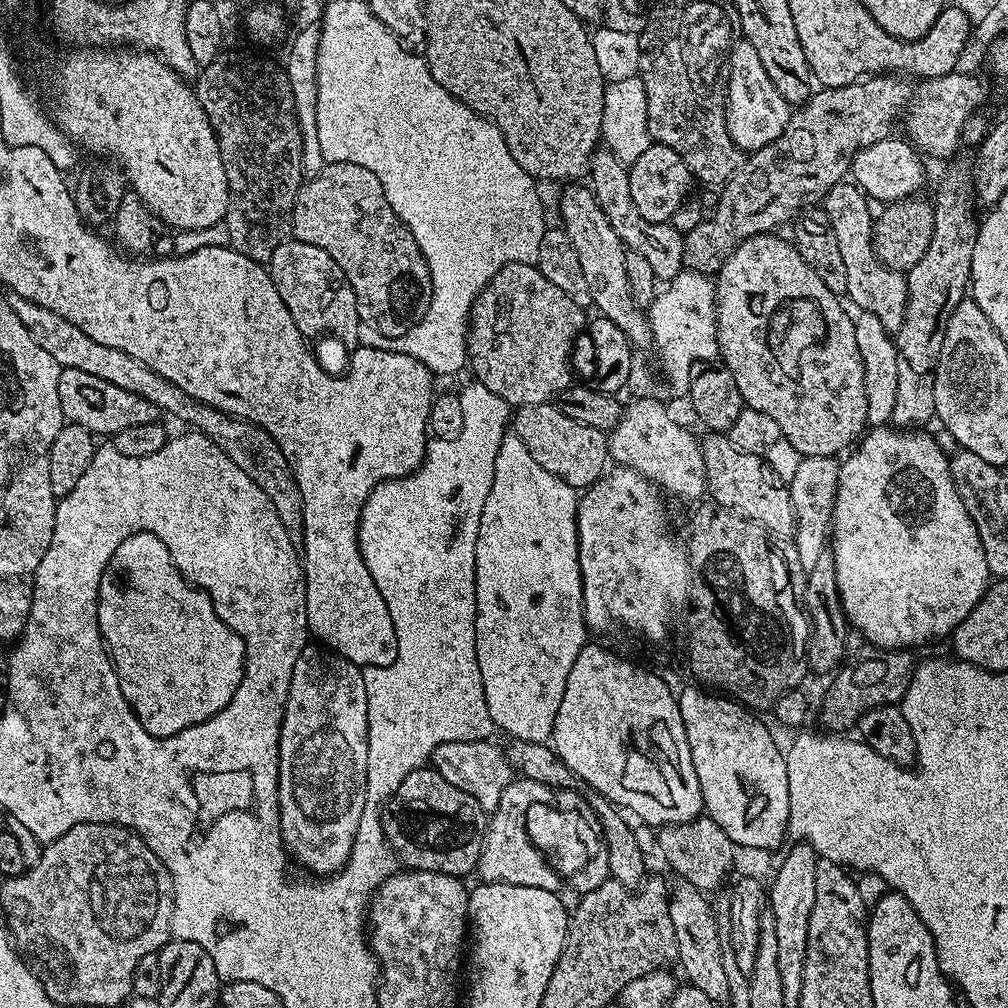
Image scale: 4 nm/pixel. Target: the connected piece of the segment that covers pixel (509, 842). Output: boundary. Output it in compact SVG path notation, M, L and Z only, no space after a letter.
M513 778L510 786L502 790L502 798L498 798L498 806L490 814L482 854L476 864L476 872L483 883L534 886L534 890L550 890L555 893L561 891L561 875L548 864L545 855L532 844L526 830L526 814L530 806L534 803L551 804L553 800L552 788L542 782L525 778Z

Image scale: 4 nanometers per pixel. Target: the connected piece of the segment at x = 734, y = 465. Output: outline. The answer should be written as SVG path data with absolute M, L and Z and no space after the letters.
M709 431L707 435L700 440L700 449L706 462L707 491L711 499L730 512L761 524L773 537L795 537L794 502L790 502L790 490L786 481L774 474L764 456L743 453L731 443L725 433Z

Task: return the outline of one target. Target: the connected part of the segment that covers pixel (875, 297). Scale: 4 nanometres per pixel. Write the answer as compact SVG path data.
M841 182L824 196L822 209L829 218L834 237L838 240L843 265L846 266L847 299L852 299L860 312L877 315L885 330L895 334L904 325L908 301L908 278L901 269L891 268L876 257L876 247L872 245L874 219L869 213L868 199L869 197L865 196L855 183Z

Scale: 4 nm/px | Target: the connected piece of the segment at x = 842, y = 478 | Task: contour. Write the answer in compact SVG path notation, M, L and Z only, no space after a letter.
M873 427L847 455L840 465L839 486L836 496L844 496L844 564L840 564L840 528L832 528L830 533L830 551L836 567L836 581L841 595L848 588L848 600L852 600L852 612L847 616L849 625L856 628L880 650L912 650L915 644L928 644L931 640L951 637L958 627L978 606L990 583L990 573L986 566L986 554L978 538L969 512L954 486L951 461L945 456L939 444L922 430L893 430L891 427Z

